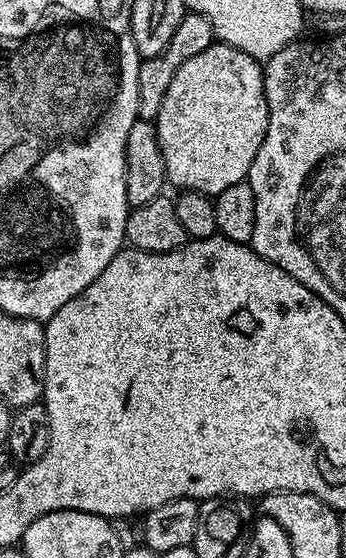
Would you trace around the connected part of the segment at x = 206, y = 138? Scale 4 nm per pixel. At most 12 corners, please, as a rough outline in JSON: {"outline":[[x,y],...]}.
{"outline":[[212,43],[154,122],[171,186],[245,182],[268,124],[261,64]]}

